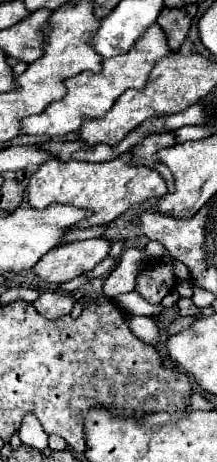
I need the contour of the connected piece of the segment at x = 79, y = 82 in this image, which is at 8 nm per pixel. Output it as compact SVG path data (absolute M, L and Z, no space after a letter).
M155 23L135 43L133 51L129 51L125 55L117 55L113 59L105 59L101 73L83 71L83 73L67 79L67 95L61 101L51 103L47 107L47 111L43 111L41 115L25 119L23 133L27 133L27 135L59 137L59 135L67 135L67 133L79 131L83 119L99 119L99 117L103 117L113 107L113 103L117 101L117 97L123 91L127 91L127 89L143 89L145 83L147 83L147 79L149 79L151 69L155 67L155 63L159 59L163 59L163 57L169 57L171 53L173 51L167 45L165 31Z

